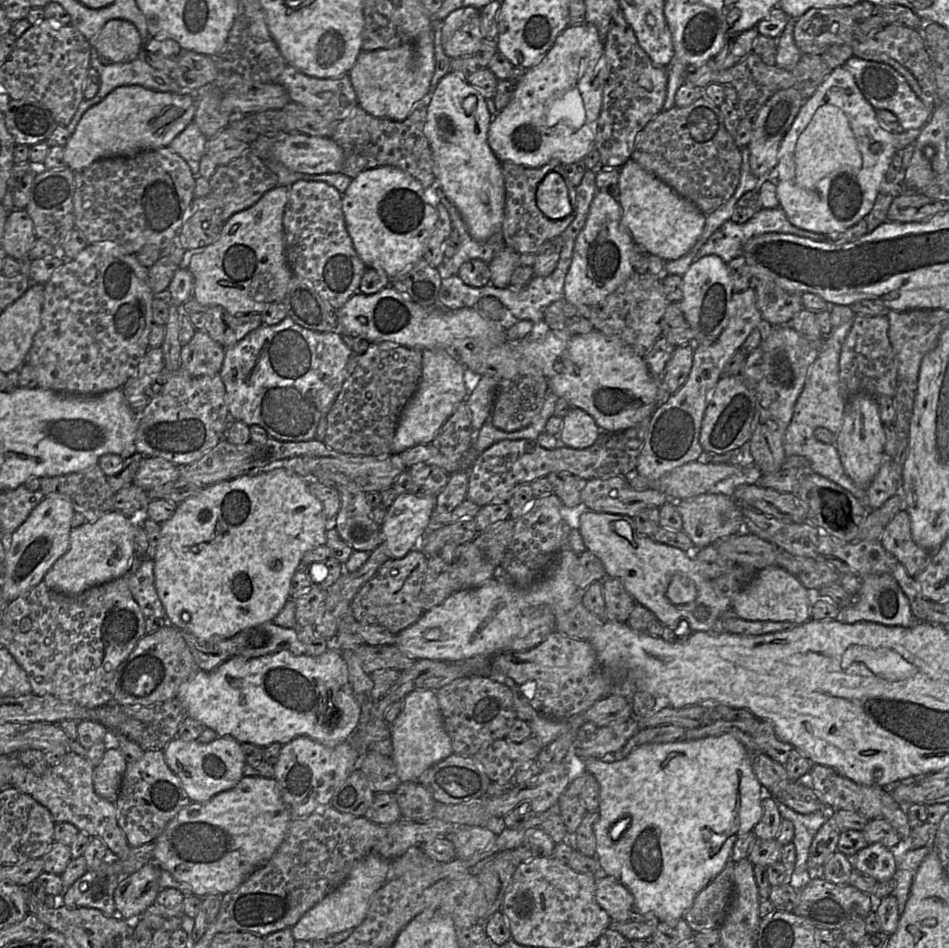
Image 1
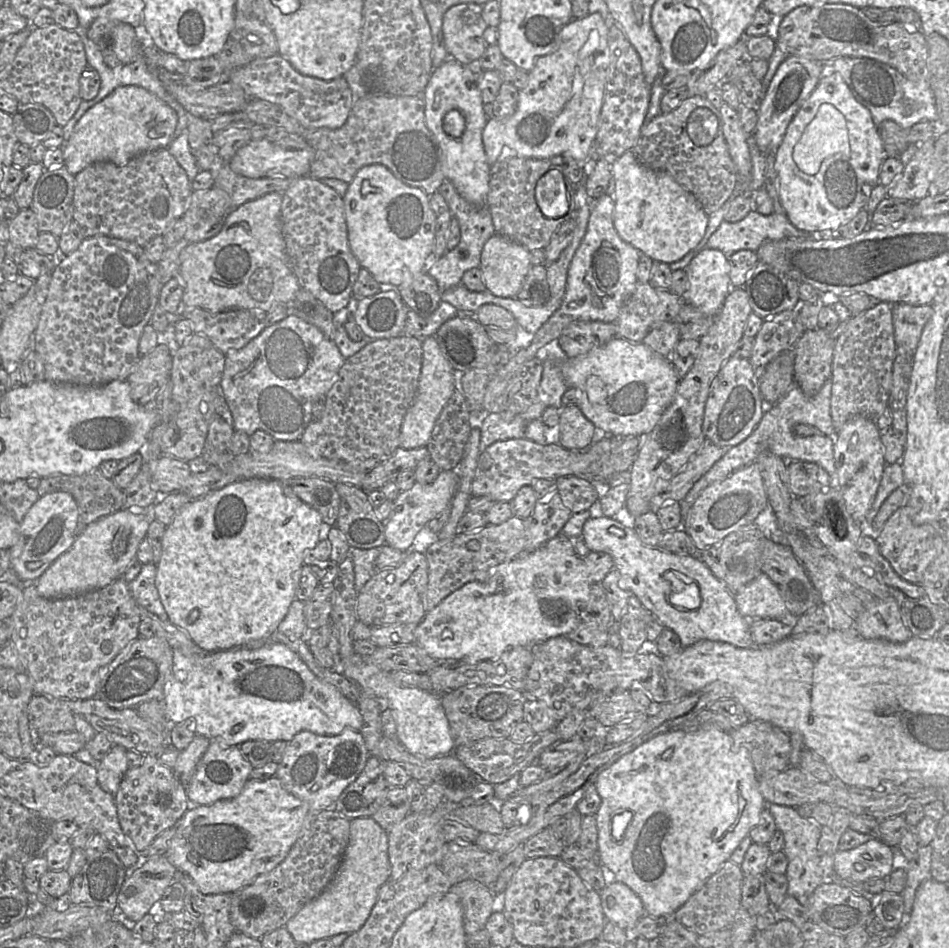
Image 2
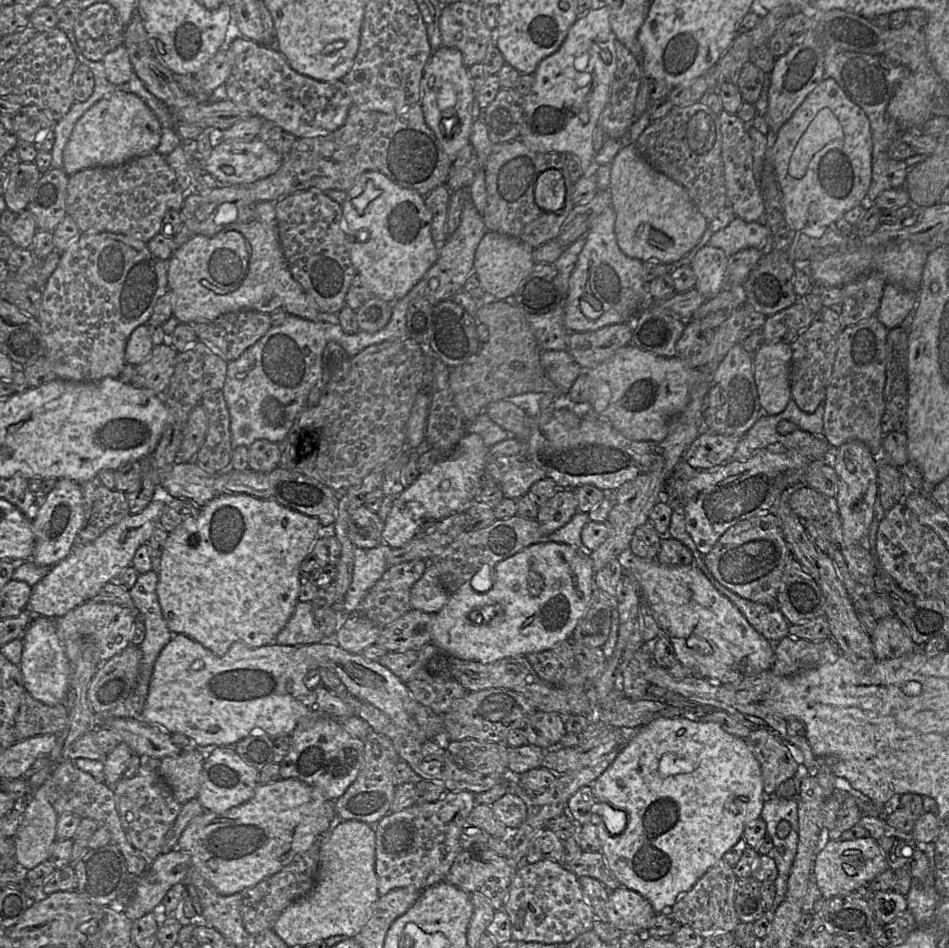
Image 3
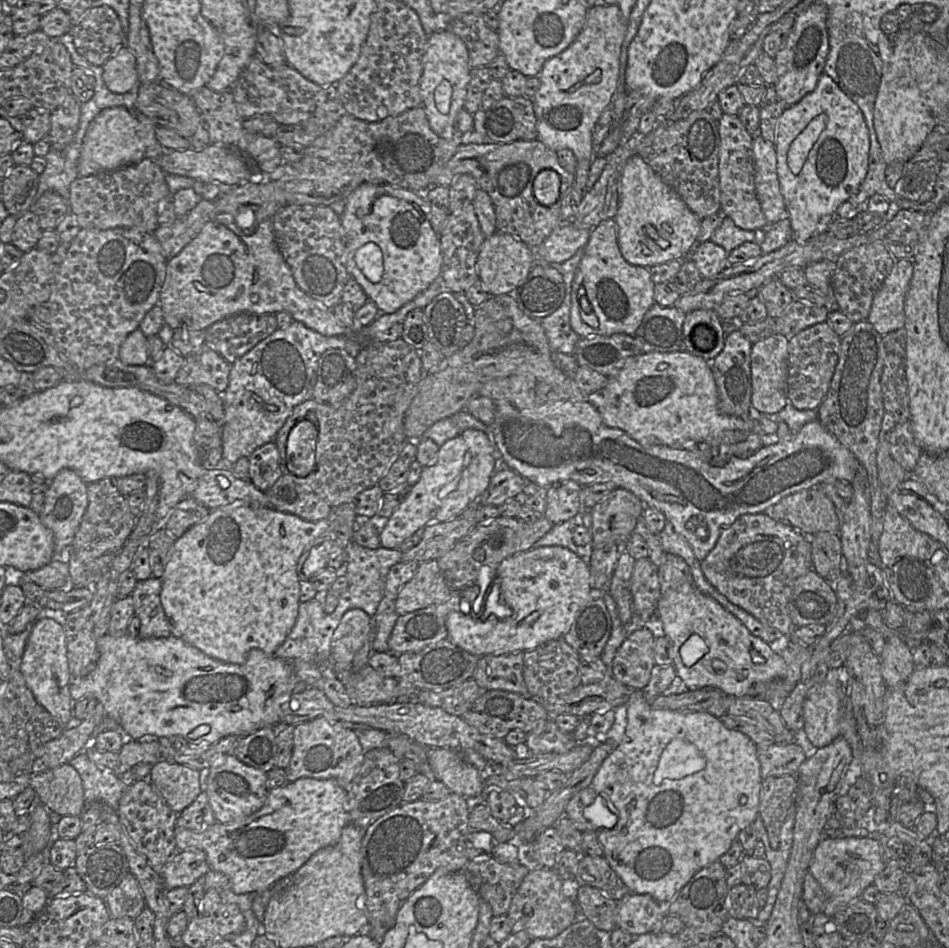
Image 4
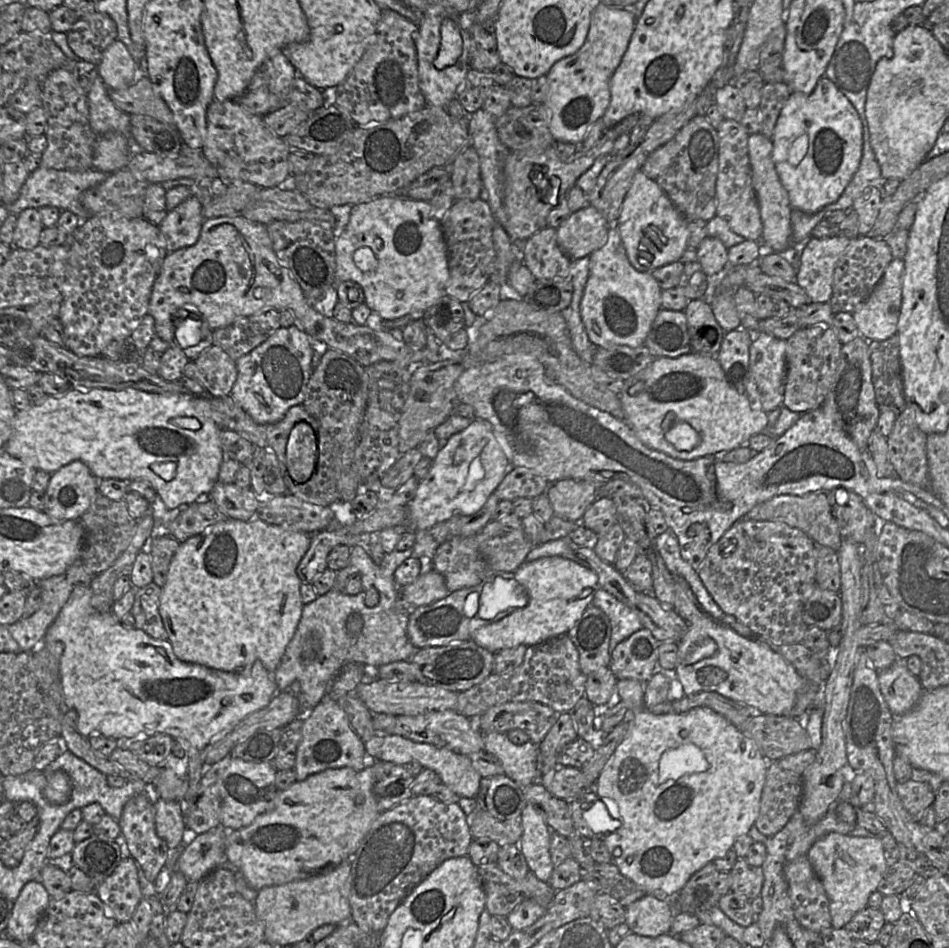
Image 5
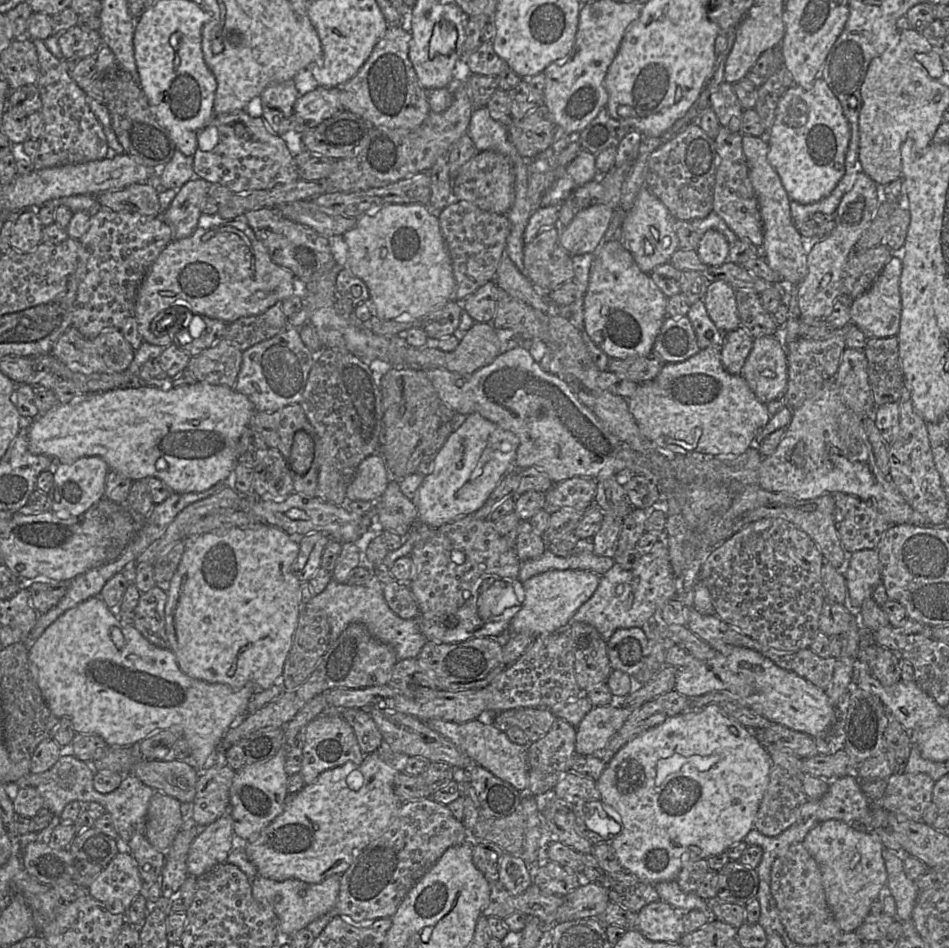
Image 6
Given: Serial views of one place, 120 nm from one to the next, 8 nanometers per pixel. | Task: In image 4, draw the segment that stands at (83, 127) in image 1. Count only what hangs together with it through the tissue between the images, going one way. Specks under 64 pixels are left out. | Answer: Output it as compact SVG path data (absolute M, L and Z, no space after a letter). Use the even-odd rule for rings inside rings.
M124 107L102 110L88 125L85 133L77 171L79 177L103 172L113 172L145 158L145 144L140 137L140 124Z

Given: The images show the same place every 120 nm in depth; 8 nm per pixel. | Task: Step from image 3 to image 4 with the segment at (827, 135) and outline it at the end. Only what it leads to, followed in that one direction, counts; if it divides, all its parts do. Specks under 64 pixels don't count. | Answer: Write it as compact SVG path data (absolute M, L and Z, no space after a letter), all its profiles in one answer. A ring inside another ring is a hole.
M819 114L808 123L790 144L787 163L793 174L799 174L801 171L811 148L825 129L826 123L827 115Z

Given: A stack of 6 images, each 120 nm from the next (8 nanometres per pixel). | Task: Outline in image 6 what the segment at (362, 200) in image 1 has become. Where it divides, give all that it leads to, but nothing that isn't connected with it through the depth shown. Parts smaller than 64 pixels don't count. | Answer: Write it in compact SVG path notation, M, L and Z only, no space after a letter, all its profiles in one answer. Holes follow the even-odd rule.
M386 204L375 214L357 218L355 226L343 234L343 239L349 250L344 267L364 282L374 313L380 320L394 320L402 315L421 320L453 300L456 282L452 260L442 236L439 218L426 205Z

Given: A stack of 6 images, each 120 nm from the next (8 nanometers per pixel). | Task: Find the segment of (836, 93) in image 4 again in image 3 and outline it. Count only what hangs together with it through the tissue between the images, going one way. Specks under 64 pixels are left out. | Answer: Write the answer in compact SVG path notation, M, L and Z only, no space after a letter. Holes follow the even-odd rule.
M824 77L820 84L806 96L791 118L778 130L774 145L774 168L782 191L782 205L790 227L808 236L821 236L826 227L834 227L834 223L844 213L860 205L867 195L872 179L872 150L870 122L867 115L847 96L835 79ZM826 107L830 108L839 120L843 137L829 142L818 151L812 157L804 177L797 179L788 171L792 153L817 113Z

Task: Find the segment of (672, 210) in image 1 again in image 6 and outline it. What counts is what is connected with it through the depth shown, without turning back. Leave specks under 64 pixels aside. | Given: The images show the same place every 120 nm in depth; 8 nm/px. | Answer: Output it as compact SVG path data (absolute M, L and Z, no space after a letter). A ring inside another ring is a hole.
M644 186L632 208L625 214L620 228L621 241L642 272L650 274L656 267L669 263L673 253L679 249L675 222L666 206Z

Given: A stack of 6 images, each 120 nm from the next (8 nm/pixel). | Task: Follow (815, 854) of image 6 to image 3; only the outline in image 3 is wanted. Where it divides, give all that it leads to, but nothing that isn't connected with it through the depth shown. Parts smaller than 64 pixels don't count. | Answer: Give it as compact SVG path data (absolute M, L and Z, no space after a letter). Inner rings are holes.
M872 837L850 841L830 840L816 856L814 879L821 896L829 899L844 893L856 892L861 886L869 885L888 868L882 849Z

